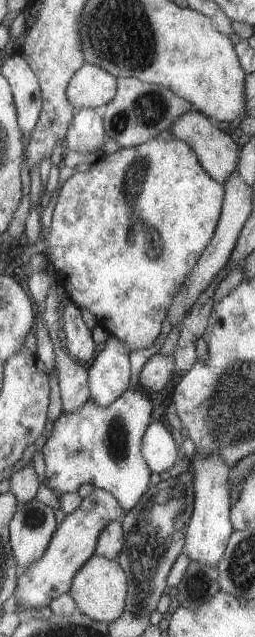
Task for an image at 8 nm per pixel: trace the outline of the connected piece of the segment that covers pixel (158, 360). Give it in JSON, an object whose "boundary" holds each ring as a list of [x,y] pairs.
{"boundary":[[[154,353],[150,355],[138,374],[138,387],[152,391],[161,391],[166,385],[172,384],[174,361],[171,356]]]}

